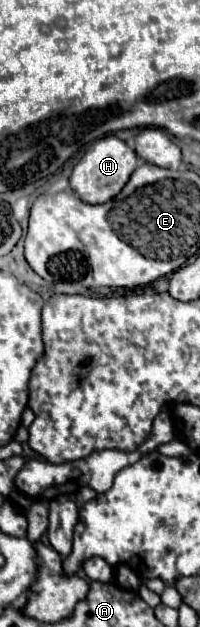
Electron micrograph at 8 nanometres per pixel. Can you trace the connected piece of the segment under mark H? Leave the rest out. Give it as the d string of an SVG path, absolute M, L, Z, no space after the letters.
M108 135L108 137L102 137L92 143L92 147L86 151L86 155L80 159L80 163L74 167L74 171L70 175L70 185L72 185L74 193L80 199L84 199L86 203L92 203L92 205L106 203L108 199L112 199L120 193L120 189L130 179L136 165L138 165L138 155L134 153L134 149L130 149L122 139Z

